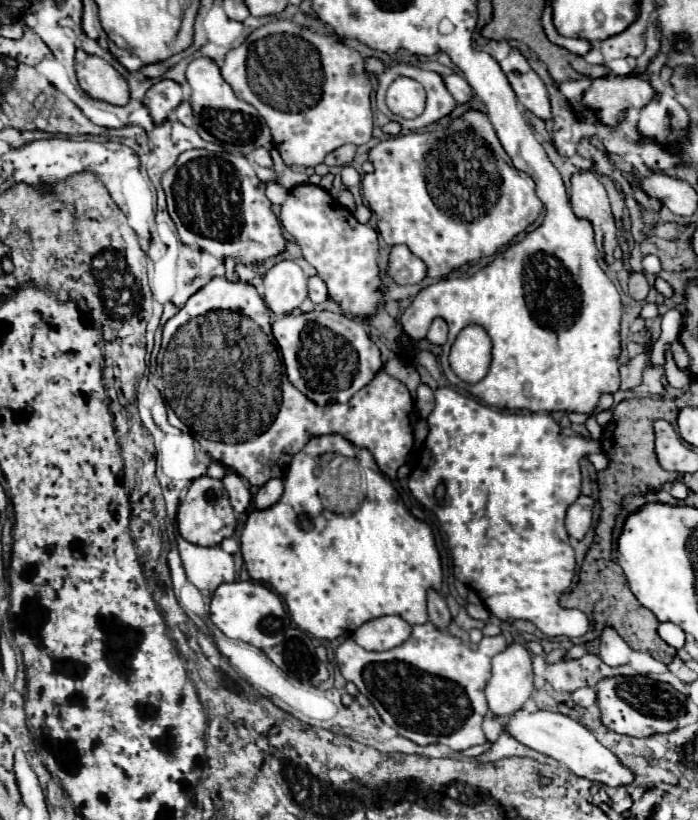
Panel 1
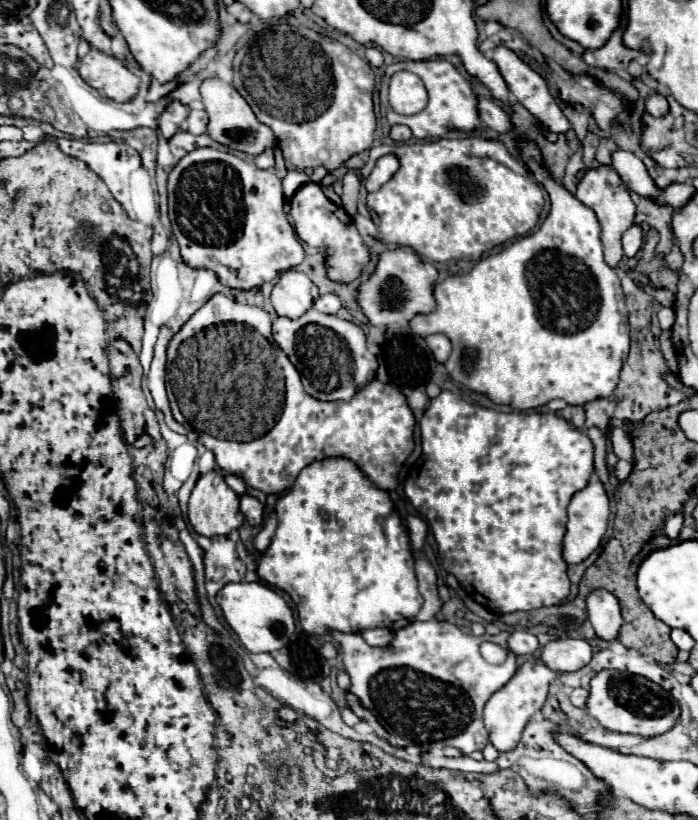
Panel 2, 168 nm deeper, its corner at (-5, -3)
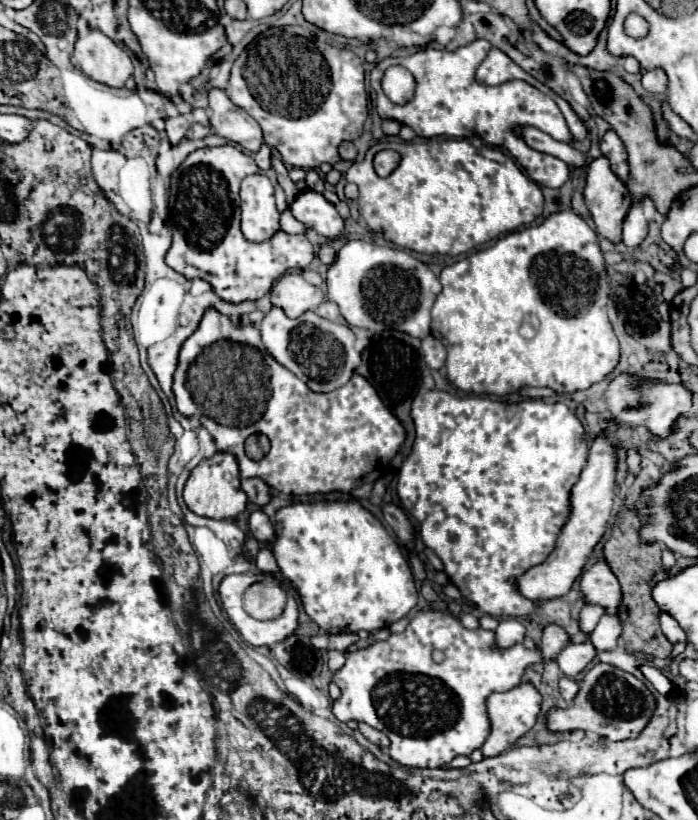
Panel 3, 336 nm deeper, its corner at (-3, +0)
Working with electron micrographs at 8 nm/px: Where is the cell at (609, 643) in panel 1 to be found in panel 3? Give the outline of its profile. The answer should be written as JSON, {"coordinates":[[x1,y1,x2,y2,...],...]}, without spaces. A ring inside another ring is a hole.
{"coordinates":[[600,557,588,571,582,573,580,591,588,603,604,607,606,615,618,613,618,605,622,603,620,585,604,557]]}

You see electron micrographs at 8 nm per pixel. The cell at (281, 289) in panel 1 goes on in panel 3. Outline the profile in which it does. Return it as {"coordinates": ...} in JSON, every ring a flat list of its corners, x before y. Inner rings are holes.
{"coordinates":[[300,273,282,275,270,289,272,305,280,307,290,319,298,319,302,313,316,309,324,295,318,287,306,283]]}

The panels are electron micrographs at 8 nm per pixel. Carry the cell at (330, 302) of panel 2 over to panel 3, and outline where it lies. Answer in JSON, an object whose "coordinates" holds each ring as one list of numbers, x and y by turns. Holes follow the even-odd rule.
{"coordinates":[[324,301,322,305,318,305,316,313,318,313,320,317,324,317,324,319,330,319,330,321,336,321,336,319,340,319,338,305,334,305,332,301]]}

